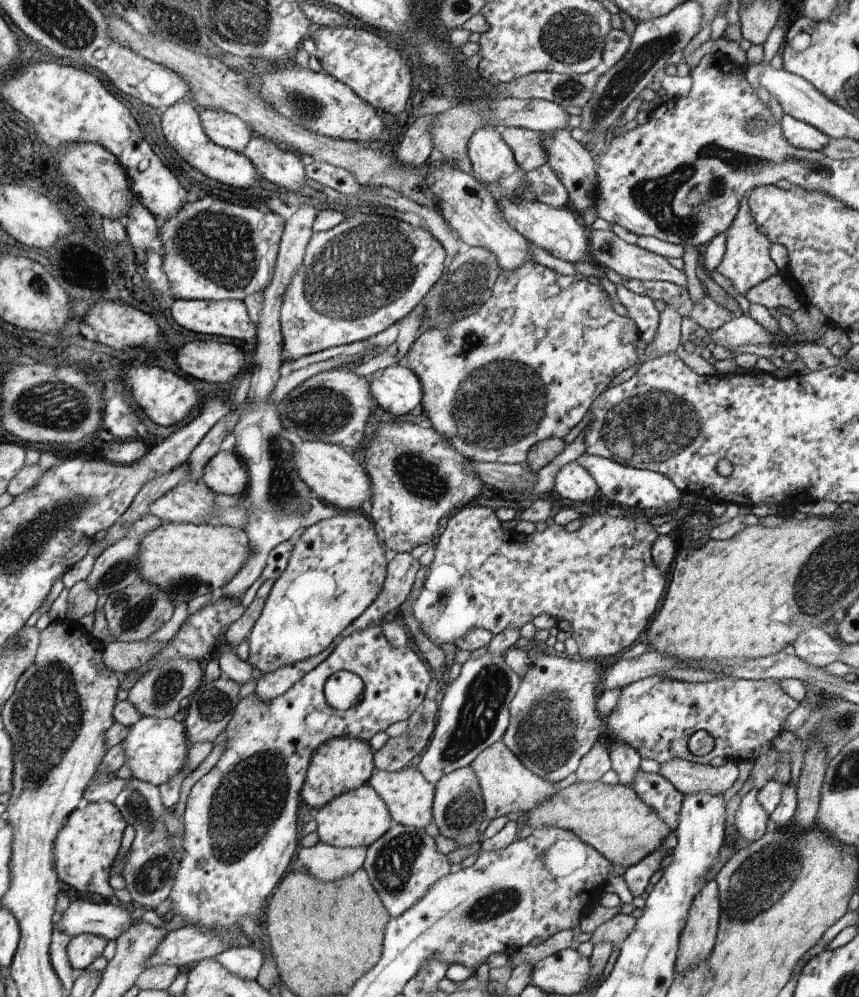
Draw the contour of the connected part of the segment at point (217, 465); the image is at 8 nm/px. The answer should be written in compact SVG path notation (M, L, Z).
M220 450L206 464L202 480L217 494L240 496L244 493L248 476L238 454Z

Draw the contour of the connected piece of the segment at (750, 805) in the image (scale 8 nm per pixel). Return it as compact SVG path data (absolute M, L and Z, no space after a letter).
M753 788L741 798L734 820L736 832L749 843L762 838L762 835L766 833L769 818L756 796L758 796L758 790Z

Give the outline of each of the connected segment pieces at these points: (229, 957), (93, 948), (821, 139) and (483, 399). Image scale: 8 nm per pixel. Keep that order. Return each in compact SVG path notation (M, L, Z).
M258 943L232 947L226 952L221 952L214 957L228 972L244 978L244 980L256 980L263 964L263 951Z
M80 934L68 942L68 958L72 968L80 971L88 968L96 958L102 956L108 944L105 938L94 934Z
M785 115L781 120L783 136L789 144L812 151L821 151L828 146L830 137L818 128Z
M530 260L524 266L516 270L503 270L495 287L492 289L492 296L486 304L483 304L474 314L454 320L448 328L440 330L433 328L419 334L410 354L405 356L405 365L420 377L423 384L423 400L420 402L419 412L424 413L426 419L430 420L432 428L446 437L446 442L458 450L462 456L471 460L488 463L525 464L528 451L547 438L564 438L570 430L582 420L582 417L591 404L603 394L608 384L617 378L620 372L632 369L636 364L636 340L638 340L638 329L631 317L624 318L618 315L612 308L612 302L602 286L592 284L586 280L586 276L577 274L560 274L554 272L536 261Z

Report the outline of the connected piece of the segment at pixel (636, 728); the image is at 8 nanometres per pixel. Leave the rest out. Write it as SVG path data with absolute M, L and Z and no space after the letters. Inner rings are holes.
M654 675L623 687L616 708L606 716L608 720L606 737L609 743L618 740L632 746L642 759L650 758L650 760L656 760L658 764L664 764L672 758L682 758L708 765L708 762L714 760L716 756L737 763L754 762L773 747L772 740L783 731L784 720L790 716L790 712L798 708L798 705L799 702L780 687L780 681L776 678L740 679L723 676L708 682L689 683ZM698 730L706 730L714 738L714 749L704 756L694 755L688 749L690 736Z

